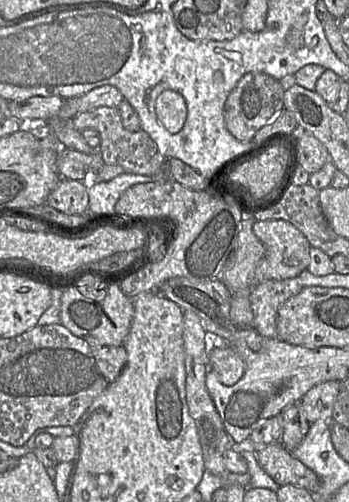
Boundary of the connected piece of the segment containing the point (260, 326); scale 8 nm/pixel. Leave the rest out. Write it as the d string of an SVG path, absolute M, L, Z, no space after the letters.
M296 277L285 280L267 280L256 285L250 295L254 315L252 328L262 337L277 337L279 307L302 289Z

